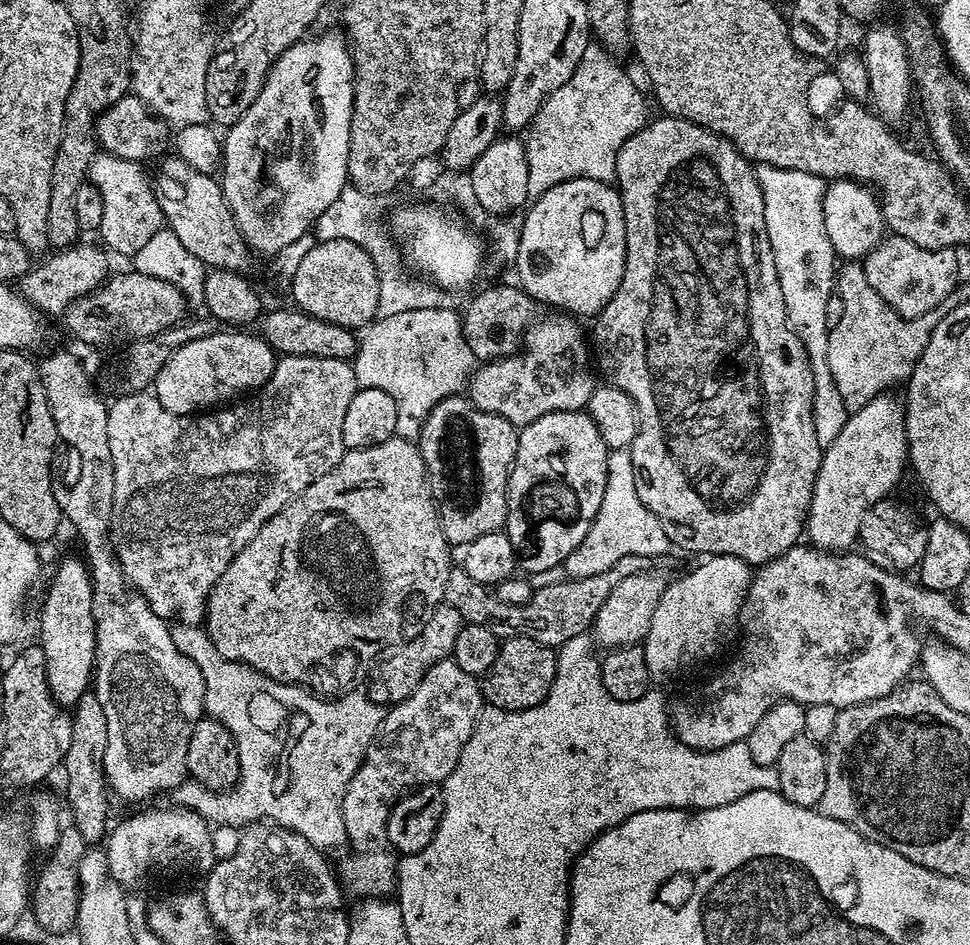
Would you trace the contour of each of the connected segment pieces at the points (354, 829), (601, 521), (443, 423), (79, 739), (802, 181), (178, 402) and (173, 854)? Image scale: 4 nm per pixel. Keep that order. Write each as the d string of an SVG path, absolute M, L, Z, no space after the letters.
M449 658L438 662L429 670L426 678L418 682L418 690L414 690L410 698L406 698L401 704L391 705L383 713L372 745L368 747L360 768L350 778L341 802L347 843L356 851L341 862L340 868L338 864L338 879L347 891L349 888L354 895L360 896L359 898L388 898L393 895L397 887L398 856L388 842L390 810L401 800L405 792L420 788L423 784L440 784L447 780L456 768L466 742L470 742L472 728L485 704L481 681L466 674L462 666L458 666Z
M617 448L608 453L608 469L606 470L606 494L602 494L602 506L590 526L586 530L586 538L569 554L562 565L563 571L571 579L590 578L594 574L602 574L610 570L620 558L627 556L660 556L669 551L666 530L662 530L662 522L638 498L638 486L634 486L634 462L628 448Z
M463 395L448 396L434 406L421 427L418 447L428 475L428 485L449 545L463 546L482 534L501 531L508 522L508 475L516 457L517 425L506 418L475 408Z
M95 691L84 692L79 703L74 706L72 718L72 741L70 750L62 765L64 780L68 783L68 804L72 807L71 823L78 828L88 846L96 846L105 839L109 831L108 777L104 775L106 758L106 714L98 702Z
M756 164L754 171L756 173L756 181L760 184L760 189L764 195L764 213L766 214L766 230L770 238L770 246L774 250L774 262L778 270L778 282L782 286L782 298L786 306L786 314L788 315L788 323L791 324L793 330L798 334L798 338L804 343L804 349L808 355L808 361L812 367L814 374L814 406L812 413L814 414L814 426L818 434L818 442L822 446L826 446L830 442L834 442L834 438L838 438L838 434L842 430L842 426L846 426L850 415L850 409L846 406L846 402L842 402L842 394L838 394L838 386L834 386L832 375L830 374L830 366L828 365L828 333L830 331L830 316L828 320L828 303L834 300L834 285L838 275L838 257L834 246L830 242L830 238L826 234L826 218L824 217L824 189L826 181L821 176L814 174L806 174L802 170L790 170L789 168L779 168L778 166L770 166L769 164Z
M217 330L213 336L198 338L177 350L156 375L154 395L158 402L174 414L190 416L259 390L270 378L278 356L259 335L247 336L244 332L247 331Z
M183 806L175 807L152 808L149 812L140 812L137 816L122 821L117 828L115 825L107 833L108 869L114 882L120 884L121 888L131 890L135 884L142 883L151 872L168 872L171 868L192 868L203 860L213 859L213 829L209 821Z

